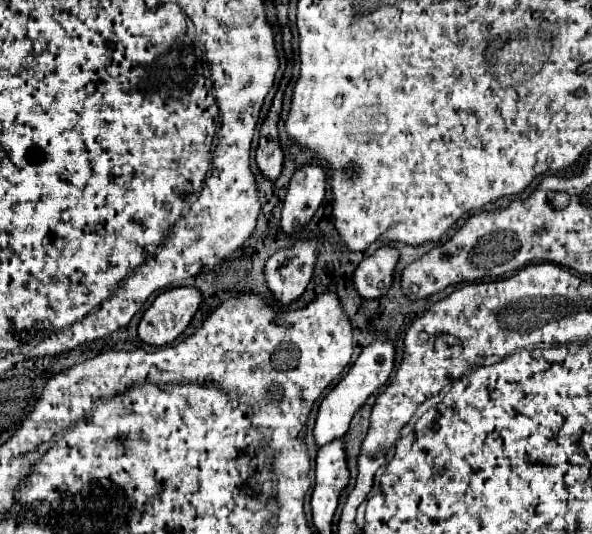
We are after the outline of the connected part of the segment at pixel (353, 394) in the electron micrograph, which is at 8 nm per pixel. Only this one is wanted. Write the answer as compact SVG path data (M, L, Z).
M387 333L379 335L373 343L369 343L363 349L363 353L351 365L347 375L321 401L321 407L317 413L317 423L315 423L315 441L319 447L333 439L341 439L347 433L355 411L367 401L369 395L373 395L379 387L383 387L387 383L387 379L393 371L393 365L395 365L395 343L391 341L391 337Z

